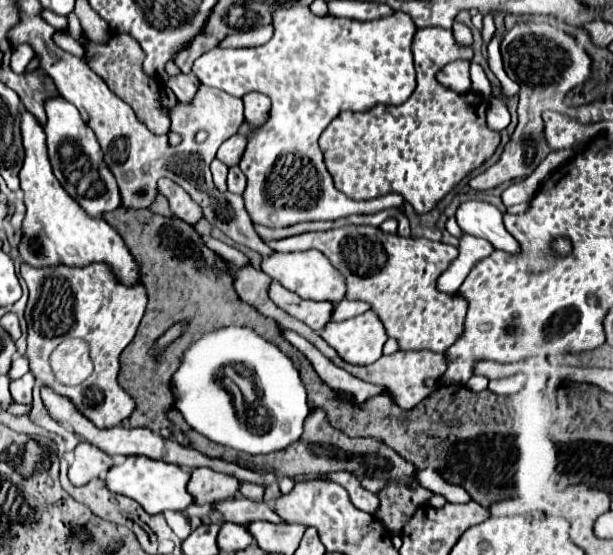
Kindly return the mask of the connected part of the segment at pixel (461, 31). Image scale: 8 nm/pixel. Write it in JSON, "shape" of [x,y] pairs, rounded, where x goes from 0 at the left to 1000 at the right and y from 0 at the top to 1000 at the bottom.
{"shape":[[[741,41],[741,63],[744,63],[744,70],[754,77],[754,81],[767,81],[770,77],[770,59],[767,59],[767,52],[760,49],[760,45],[754,45],[754,41]]]}

